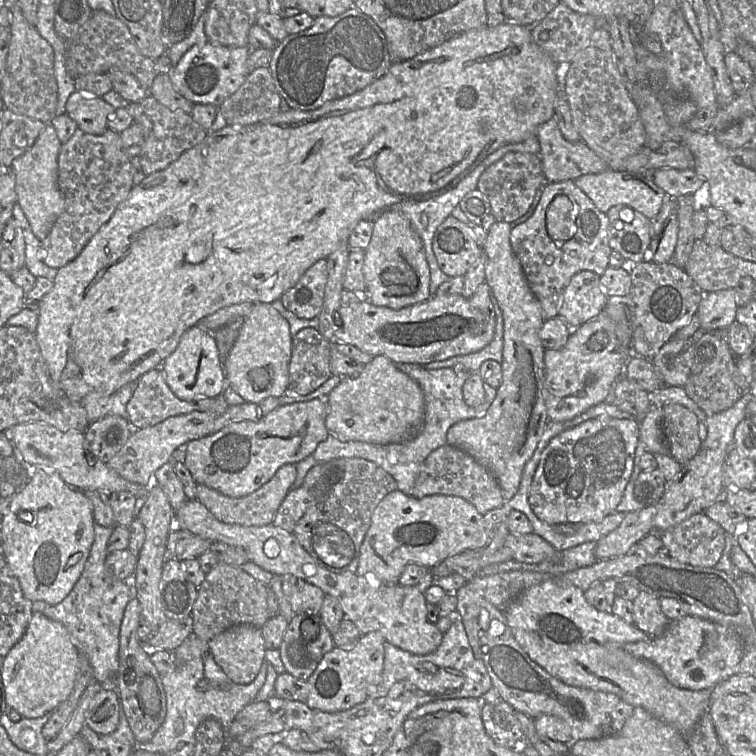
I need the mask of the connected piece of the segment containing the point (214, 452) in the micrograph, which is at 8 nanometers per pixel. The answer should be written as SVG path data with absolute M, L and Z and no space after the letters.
M326 397L280 405L257 421L232 423L218 432L188 442L183 464L197 484L206 485L229 497L244 497L268 482L284 464L296 464L312 455L318 444L328 437L326 414Z

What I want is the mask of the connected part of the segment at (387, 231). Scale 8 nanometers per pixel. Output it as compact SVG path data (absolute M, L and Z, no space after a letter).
M383 210L373 220L369 245L364 250L364 297L375 306L401 309L427 300L430 270L420 236L402 214Z

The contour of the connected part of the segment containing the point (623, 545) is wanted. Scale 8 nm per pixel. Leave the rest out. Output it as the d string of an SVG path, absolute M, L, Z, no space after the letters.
M650 506L625 515L617 529L596 542L597 560L622 556L639 540L654 530L657 506Z

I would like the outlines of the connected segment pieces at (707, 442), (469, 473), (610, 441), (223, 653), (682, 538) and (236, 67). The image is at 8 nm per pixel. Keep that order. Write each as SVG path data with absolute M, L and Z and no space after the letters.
M748 392L729 409L708 415L707 437L701 442L700 449L730 449L734 445L735 428L747 416L746 405L752 398Z
M449 444L436 448L426 457L411 496L422 498L439 494L461 497L474 505L482 515L505 503L497 479L468 453Z
M601 415L553 437L541 454L530 486L528 502L534 514L557 525L600 522L614 513L632 475L639 436L636 419Z
M249 624L233 626L208 642L208 653L236 684L255 680L266 650L261 628Z
M704 512L659 532L667 555L697 567L712 568L725 548L726 532Z
M207 42L194 45L170 71L175 90L191 102L219 106L234 94L248 77L249 47L227 47Z

